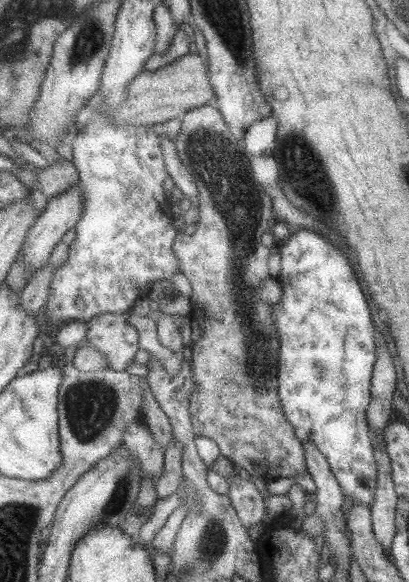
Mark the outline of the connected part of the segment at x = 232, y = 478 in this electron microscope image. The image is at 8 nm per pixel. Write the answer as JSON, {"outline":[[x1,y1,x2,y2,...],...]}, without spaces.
{"outline":[[223,455,217,460,217,464,213,465,213,471,229,481,232,490,229,499,243,526,250,529,259,522,262,523,267,514,267,506,257,486,250,480,240,478,237,466]]}

